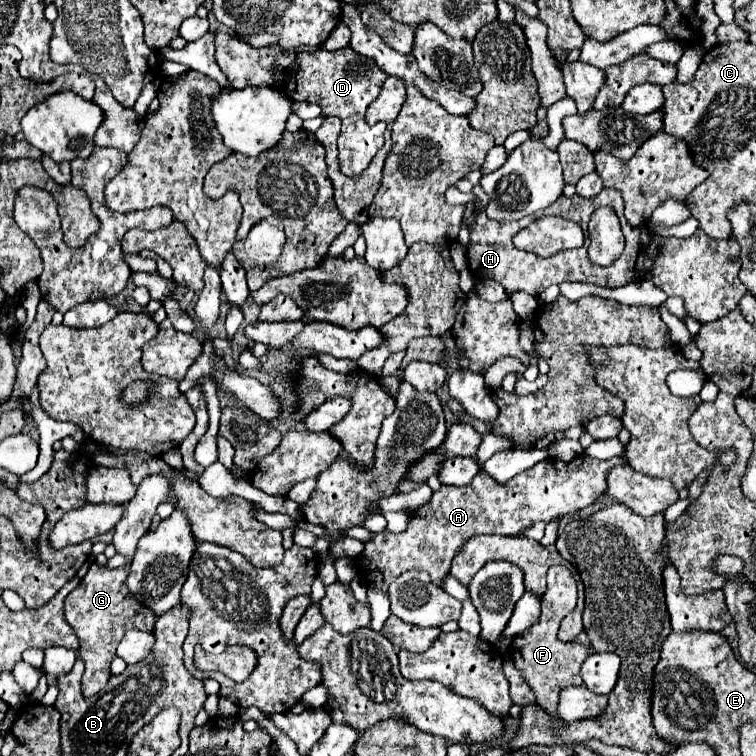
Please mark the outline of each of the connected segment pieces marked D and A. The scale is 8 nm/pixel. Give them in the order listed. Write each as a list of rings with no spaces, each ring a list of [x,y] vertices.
[[[350,46],[334,52],[326,52],[322,48],[314,52],[300,52],[292,68],[288,68],[288,96],[292,100],[318,102],[324,116],[338,116],[342,120],[338,162],[340,170],[350,178],[360,176],[366,170],[366,166],[372,162],[376,152],[384,146],[386,124],[370,126],[364,118],[366,108],[380,94],[384,80],[386,74],[378,68],[376,60],[358,54]]]
[[[580,454],[570,462],[548,458],[516,474],[506,484],[500,484],[486,472],[480,472],[468,486],[442,486],[432,494],[428,504],[416,510],[402,510],[408,516],[404,532],[394,534],[384,530],[364,542],[364,552],[358,560],[366,568],[366,582],[388,596],[390,584],[400,574],[408,570],[424,570],[432,576],[432,582],[442,588],[442,580],[450,574],[456,552],[464,548],[462,544],[466,544],[470,536],[518,536],[538,520],[550,522],[552,518],[582,510],[604,494],[606,470],[624,462],[624,458],[602,462],[586,454]]]

